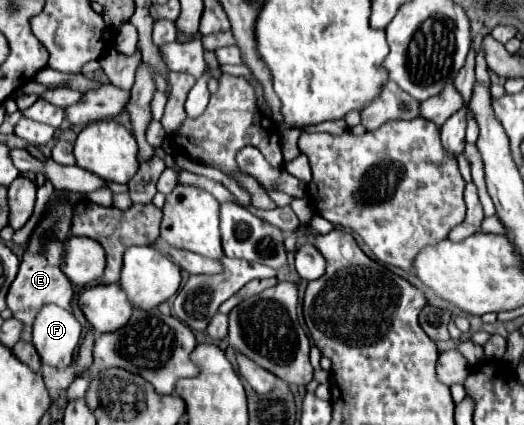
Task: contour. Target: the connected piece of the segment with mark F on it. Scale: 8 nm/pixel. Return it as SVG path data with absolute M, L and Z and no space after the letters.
M45 305L33 323L33 345L41 361L53 367L67 367L81 337L81 323L59 305Z

